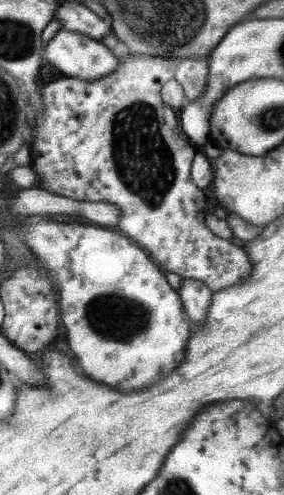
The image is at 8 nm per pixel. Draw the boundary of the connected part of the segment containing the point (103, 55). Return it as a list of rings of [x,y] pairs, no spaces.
[[[61,28],[46,44],[43,59],[55,69],[59,69],[67,78],[95,80],[111,74],[119,66],[117,57],[102,41],[91,39],[88,35],[79,32]]]

